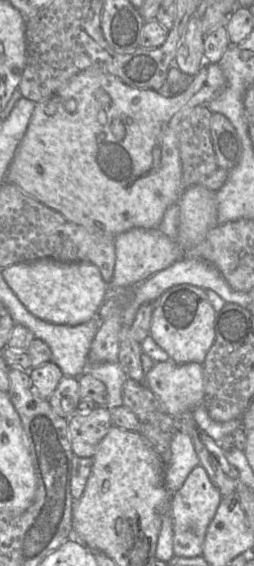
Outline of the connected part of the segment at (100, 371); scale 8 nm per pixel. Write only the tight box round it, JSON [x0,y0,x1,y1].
[86,362,128,408]

